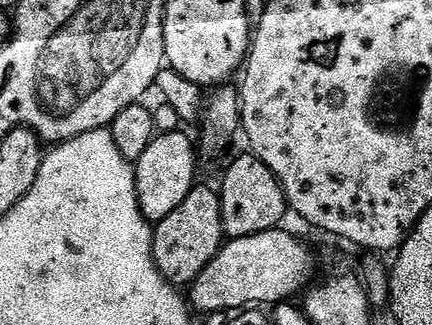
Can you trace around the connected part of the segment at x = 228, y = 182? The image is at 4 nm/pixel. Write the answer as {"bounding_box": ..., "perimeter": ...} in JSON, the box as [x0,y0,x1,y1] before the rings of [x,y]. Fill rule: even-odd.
{"bounding_box":[219,154,289,240],"perimeter":[[[244,154],[239,156],[227,168],[223,176],[223,188],[219,192],[221,218],[223,219],[224,237],[236,240],[262,232],[274,232],[286,216],[289,216],[289,205],[281,182],[256,156]]]}

